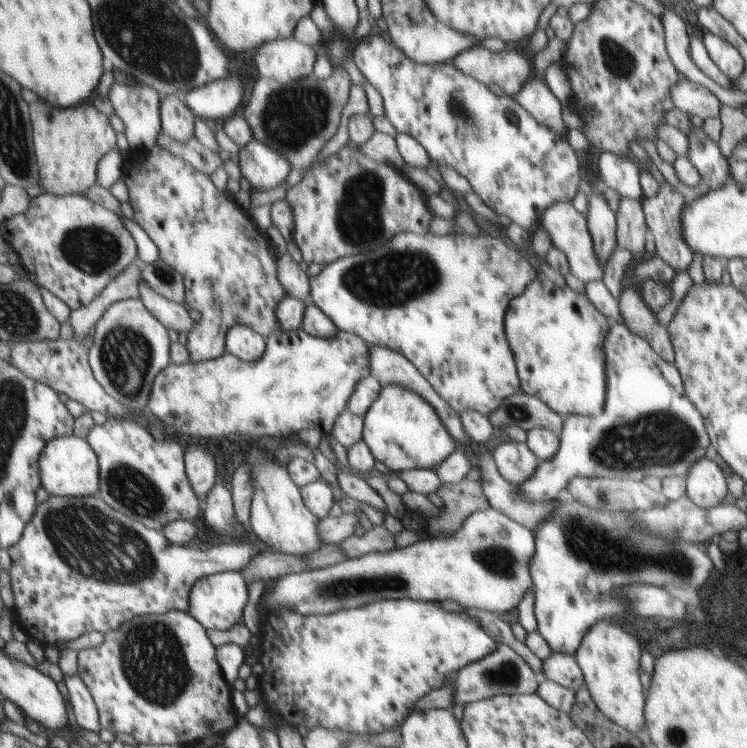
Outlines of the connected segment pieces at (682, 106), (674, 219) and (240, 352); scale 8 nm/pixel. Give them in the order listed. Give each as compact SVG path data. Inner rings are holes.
M683 78L671 88L671 96L676 108L702 120L719 118L721 102L704 86Z
M665 181L659 188L659 193L652 198L642 200L645 221L649 232L655 240L656 254L666 264L669 264L676 274L680 271L686 271L690 262L692 262L693 252L683 237L683 226L681 225L681 216L685 207L684 198L669 183Z
M235 324L228 330L225 350L240 360L258 360L264 356L267 348L268 339L253 328L243 324Z

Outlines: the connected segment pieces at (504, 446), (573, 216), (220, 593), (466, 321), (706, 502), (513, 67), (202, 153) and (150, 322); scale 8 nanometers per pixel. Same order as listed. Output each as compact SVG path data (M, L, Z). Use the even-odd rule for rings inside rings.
M512 440L500 444L494 450L493 457L501 475L515 485L526 482L535 473L539 461L526 442Z
M562 201L554 203L548 208L535 228L542 229L549 237L554 249L560 249L564 253L566 260L569 262L571 273L582 282L600 281L604 274L604 262L600 260L594 240L590 238L588 232L588 216L578 212L571 201Z
M224 571L205 576L190 592L189 612L206 628L219 631L243 623L242 611L248 602L248 581L240 571Z
M401 232L373 251L327 264L319 274L309 277L309 285L310 300L331 318L338 331L354 333L370 345L402 353L459 414L472 409L488 416L509 396L521 391L514 355L504 334L504 314L510 301L534 279L536 270L518 254L518 248L508 248L505 240L486 232L479 237Z
M711 456L697 460L686 479L687 497L703 509L720 505L730 497L726 478Z
M482 44L470 47L468 51L461 52L452 60L452 64L460 69L468 76L474 76L476 80L482 80L482 84L498 84L506 95L516 96L517 92L532 78L534 75L534 67L530 61L526 60L526 56L522 56L516 50L493 52L484 47Z
M164 131L157 134L157 145L192 166L197 171L207 174L209 177L218 168L223 166L223 161L216 151L205 147L196 137L183 143L169 137Z
M138 299L114 301L95 327L95 340L90 348L90 362L96 378L105 386L106 392L115 400L132 409L146 410L152 398L152 388L162 370L171 363L170 336L168 330L156 319Z

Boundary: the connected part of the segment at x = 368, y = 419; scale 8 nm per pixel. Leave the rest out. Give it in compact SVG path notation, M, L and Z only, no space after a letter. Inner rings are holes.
M385 385L381 388L381 394L369 408L368 414L363 417L363 439L375 460L385 464L394 475L412 469L434 470L444 463L457 448L456 441L448 432L448 428L433 405L414 390L407 389L402 385Z

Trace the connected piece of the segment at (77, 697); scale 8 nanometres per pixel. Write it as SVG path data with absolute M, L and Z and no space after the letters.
M80 674L65 677L71 697L71 704L75 712L76 723L87 730L100 732L103 728L101 712L90 688Z

